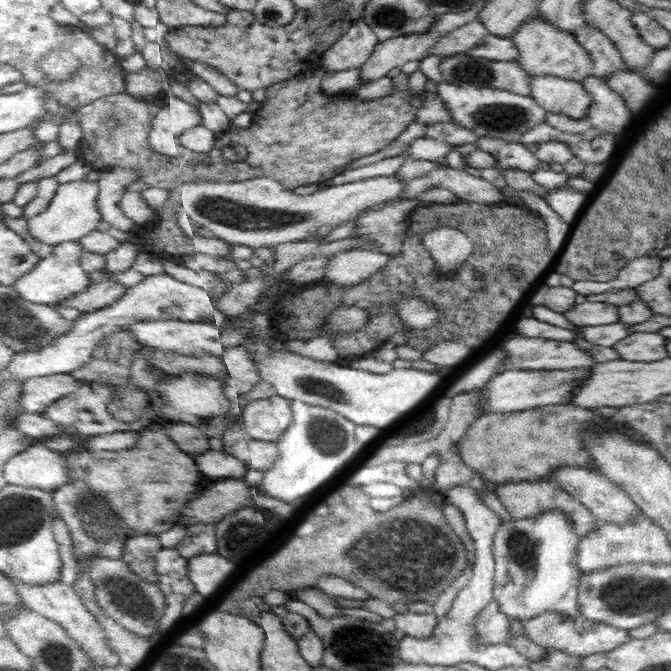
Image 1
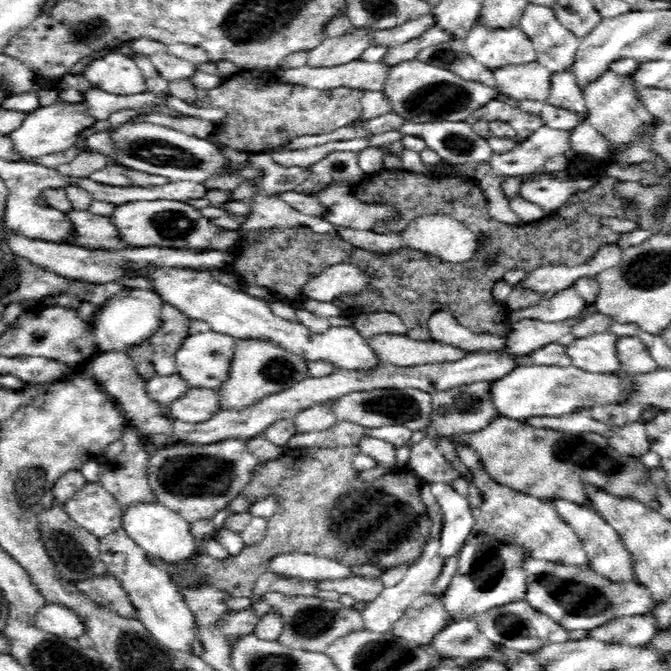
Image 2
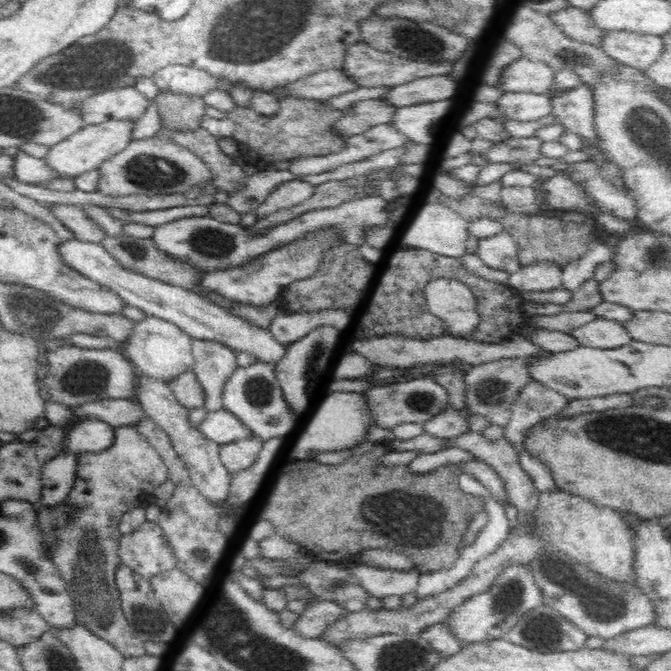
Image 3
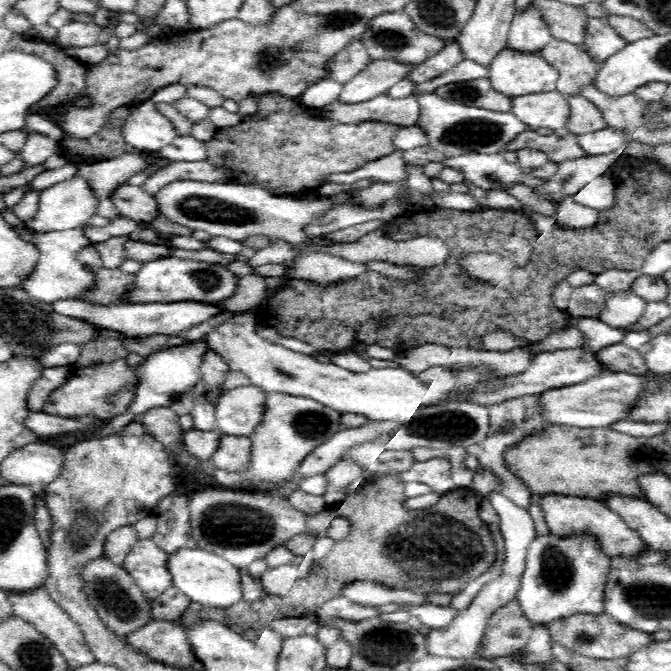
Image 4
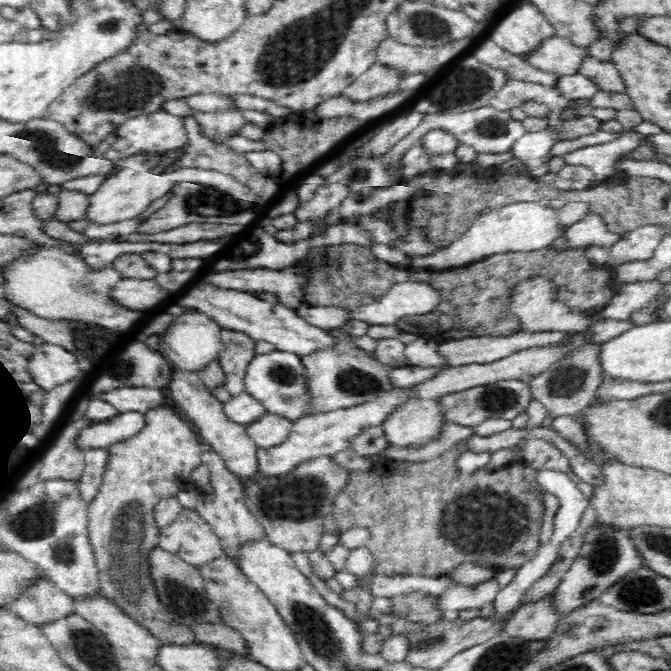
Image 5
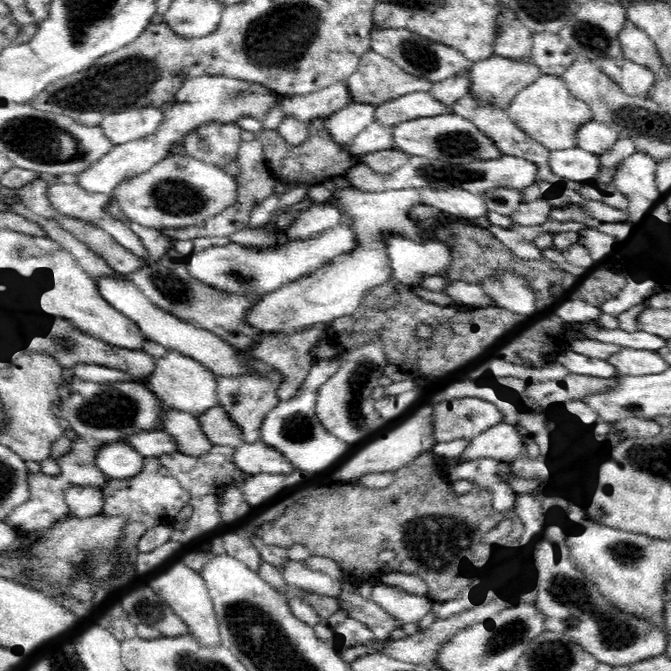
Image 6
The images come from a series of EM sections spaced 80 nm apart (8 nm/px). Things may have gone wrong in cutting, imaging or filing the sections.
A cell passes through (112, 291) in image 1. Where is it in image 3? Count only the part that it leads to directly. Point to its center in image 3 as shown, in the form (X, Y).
(142, 255)

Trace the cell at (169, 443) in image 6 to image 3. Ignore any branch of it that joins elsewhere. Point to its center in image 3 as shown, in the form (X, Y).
(125, 413)

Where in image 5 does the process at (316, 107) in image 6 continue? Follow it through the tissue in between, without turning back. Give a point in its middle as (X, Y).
(380, 79)

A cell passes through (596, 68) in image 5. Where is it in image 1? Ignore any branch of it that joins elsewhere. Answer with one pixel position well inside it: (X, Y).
(608, 112)

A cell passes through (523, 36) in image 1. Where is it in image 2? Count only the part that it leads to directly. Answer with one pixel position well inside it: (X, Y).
(495, 48)

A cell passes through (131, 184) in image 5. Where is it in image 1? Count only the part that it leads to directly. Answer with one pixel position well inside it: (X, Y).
(72, 214)

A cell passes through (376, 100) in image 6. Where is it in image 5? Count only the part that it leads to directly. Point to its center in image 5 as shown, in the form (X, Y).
(408, 60)

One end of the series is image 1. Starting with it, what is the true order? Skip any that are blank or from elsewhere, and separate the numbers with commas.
1, 4, 2, 5, 3, 6

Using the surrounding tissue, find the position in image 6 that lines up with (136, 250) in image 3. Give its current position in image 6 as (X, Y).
(162, 283)

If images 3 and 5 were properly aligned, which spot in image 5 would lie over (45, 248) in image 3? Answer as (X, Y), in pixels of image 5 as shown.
(110, 293)

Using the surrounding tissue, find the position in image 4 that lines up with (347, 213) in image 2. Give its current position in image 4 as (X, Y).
(386, 253)

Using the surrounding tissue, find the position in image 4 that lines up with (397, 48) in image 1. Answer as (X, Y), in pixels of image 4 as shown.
(389, 66)

